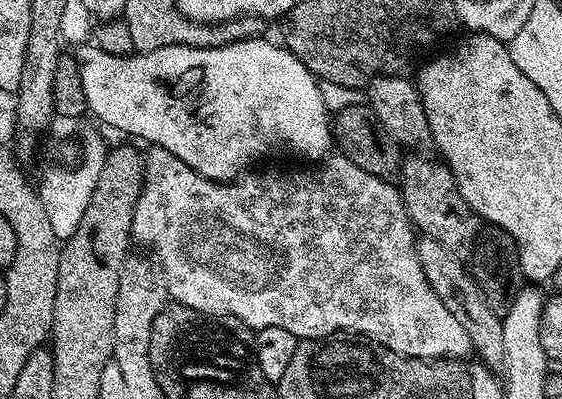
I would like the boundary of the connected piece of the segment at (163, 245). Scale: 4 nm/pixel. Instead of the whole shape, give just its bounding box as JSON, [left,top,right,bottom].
[132,146,473,361]

